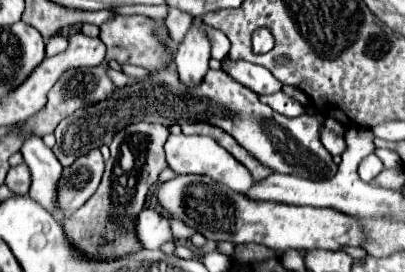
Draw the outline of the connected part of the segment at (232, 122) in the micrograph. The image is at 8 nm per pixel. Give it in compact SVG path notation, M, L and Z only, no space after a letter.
M174 63L150 73L142 81L130 81L126 87L114 89L114 93L102 103L74 111L56 127L56 145L52 151L62 167L68 167L80 155L86 155L96 147L110 145L118 131L138 121L162 123L166 127L174 123L182 125L186 121L210 123L232 135L246 151L250 151L260 163L272 167L276 173L290 173L306 179L328 179L336 173L332 155L320 143L320 129L324 125L322 115L302 115L294 119L284 117L262 103L258 93L240 85L222 69L210 69L198 87L184 87L178 81Z

